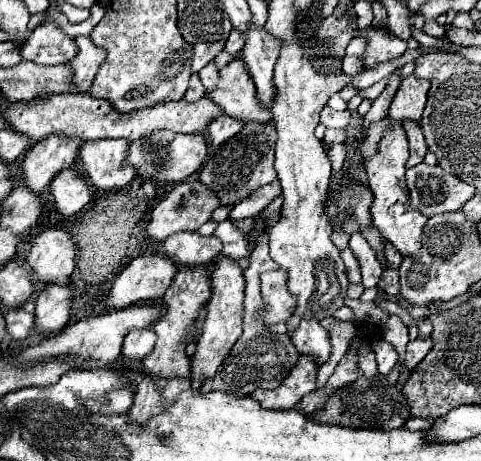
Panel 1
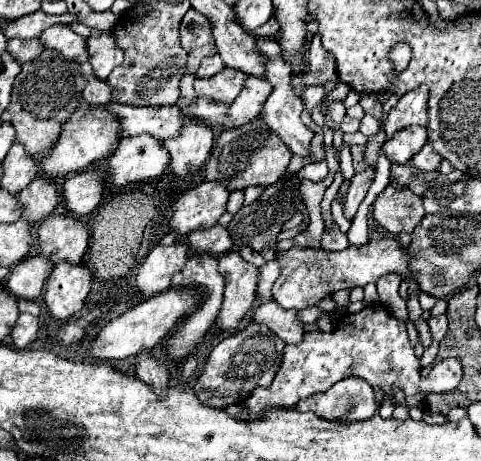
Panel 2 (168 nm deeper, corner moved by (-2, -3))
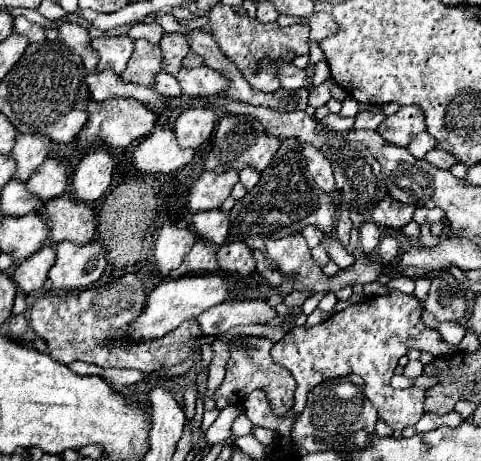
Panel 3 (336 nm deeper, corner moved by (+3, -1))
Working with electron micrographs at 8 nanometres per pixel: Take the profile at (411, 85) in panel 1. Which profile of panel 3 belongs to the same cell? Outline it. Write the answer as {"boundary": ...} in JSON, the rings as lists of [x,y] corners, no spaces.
{"boundary":[[[401,106],[393,116],[387,116],[377,132],[393,146],[407,146],[409,140],[425,132],[425,116],[423,110],[413,106]]]}

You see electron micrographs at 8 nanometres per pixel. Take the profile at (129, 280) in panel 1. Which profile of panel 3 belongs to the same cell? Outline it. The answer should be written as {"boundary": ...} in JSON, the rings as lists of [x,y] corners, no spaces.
{"boundary":[[[165,224],[159,230],[155,242],[155,266],[161,278],[167,278],[169,272],[183,262],[195,240],[197,236],[189,228],[177,228],[175,224]]]}

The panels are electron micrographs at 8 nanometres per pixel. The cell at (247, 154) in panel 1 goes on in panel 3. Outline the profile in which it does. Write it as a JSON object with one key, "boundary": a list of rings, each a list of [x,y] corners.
{"boundary":[[[225,116],[217,126],[217,132],[213,138],[213,148],[205,160],[205,170],[209,170],[209,172],[225,172],[225,170],[241,172],[243,168],[251,166],[257,172],[263,172],[271,164],[279,146],[281,146],[281,140],[267,134],[263,130],[263,126],[259,124],[259,120],[255,120],[251,116]]]}

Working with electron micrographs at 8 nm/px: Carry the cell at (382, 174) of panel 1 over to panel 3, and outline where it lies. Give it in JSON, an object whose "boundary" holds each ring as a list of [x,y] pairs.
{"boundary":[[[385,196],[385,200],[381,200],[381,204],[375,206],[371,218],[379,226],[399,230],[413,220],[413,212],[415,212],[415,208],[411,204],[401,204],[397,200],[393,200],[391,196]]]}

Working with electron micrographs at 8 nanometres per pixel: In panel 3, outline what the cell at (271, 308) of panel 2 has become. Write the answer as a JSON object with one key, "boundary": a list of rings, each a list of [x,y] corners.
{"boundary":[[[231,300],[209,308],[197,318],[197,322],[203,334],[215,336],[237,324],[267,324],[275,316],[275,308],[265,300]]]}

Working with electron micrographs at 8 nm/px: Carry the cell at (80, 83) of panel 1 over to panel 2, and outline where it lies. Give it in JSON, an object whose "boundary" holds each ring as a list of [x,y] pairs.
{"boundary":[[[102,32],[100,36],[88,38],[88,52],[90,52],[90,64],[94,68],[94,74],[102,80],[108,78],[108,74],[122,64],[124,52],[116,44],[116,38],[112,32]]]}

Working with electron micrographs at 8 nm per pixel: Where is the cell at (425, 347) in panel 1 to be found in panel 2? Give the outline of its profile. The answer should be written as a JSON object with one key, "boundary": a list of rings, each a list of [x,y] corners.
{"boundary":[[[446,314],[442,316],[436,316],[436,318],[430,318],[428,320],[428,326],[430,326],[430,334],[432,334],[432,340],[440,340],[444,334],[446,334]]]}

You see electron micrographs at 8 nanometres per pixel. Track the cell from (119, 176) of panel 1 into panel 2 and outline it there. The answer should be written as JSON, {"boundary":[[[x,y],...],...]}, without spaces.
{"boundary":[[[148,134],[134,138],[122,138],[114,156],[108,158],[108,184],[124,186],[128,182],[140,182],[156,178],[168,170],[170,154],[162,140]]]}

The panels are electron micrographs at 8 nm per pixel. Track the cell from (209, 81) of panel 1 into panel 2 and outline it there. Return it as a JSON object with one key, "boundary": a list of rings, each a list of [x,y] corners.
{"boundary":[[[214,54],[214,56],[208,56],[208,58],[204,58],[202,62],[200,62],[200,68],[196,70],[196,76],[198,78],[210,78],[210,76],[214,76],[218,70],[222,70],[224,66],[222,66],[222,58],[218,58],[218,54]]]}

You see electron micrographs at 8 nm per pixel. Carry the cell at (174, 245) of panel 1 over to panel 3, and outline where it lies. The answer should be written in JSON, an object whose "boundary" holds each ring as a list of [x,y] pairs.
{"boundary":[[[207,210],[197,212],[191,218],[193,230],[199,238],[205,242],[211,242],[215,246],[223,246],[229,236],[229,214],[221,210]]]}

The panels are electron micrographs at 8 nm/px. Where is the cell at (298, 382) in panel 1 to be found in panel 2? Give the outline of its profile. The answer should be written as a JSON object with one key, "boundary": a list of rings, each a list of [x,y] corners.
{"boundary":[[[372,304],[358,314],[342,316],[332,332],[306,332],[300,344],[286,346],[280,370],[276,372],[272,384],[268,388],[256,388],[244,406],[252,418],[260,418],[274,408],[294,408],[302,398],[326,392],[332,384],[348,376],[364,378],[370,386],[380,388],[384,398],[390,398],[394,404],[398,404],[394,398],[394,388],[400,388],[406,396],[406,408],[414,408],[420,406],[428,394],[454,390],[462,378],[462,366],[458,360],[448,358],[436,362],[430,374],[420,378],[420,360],[408,342],[406,322],[394,318],[392,312],[388,312],[382,304]]]}

